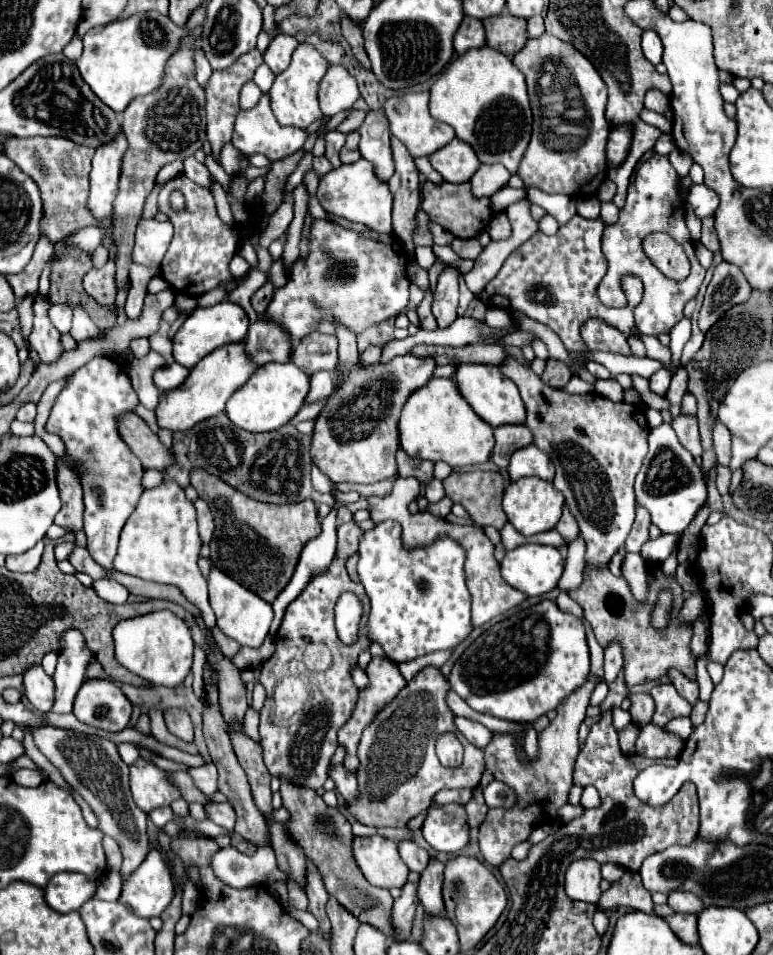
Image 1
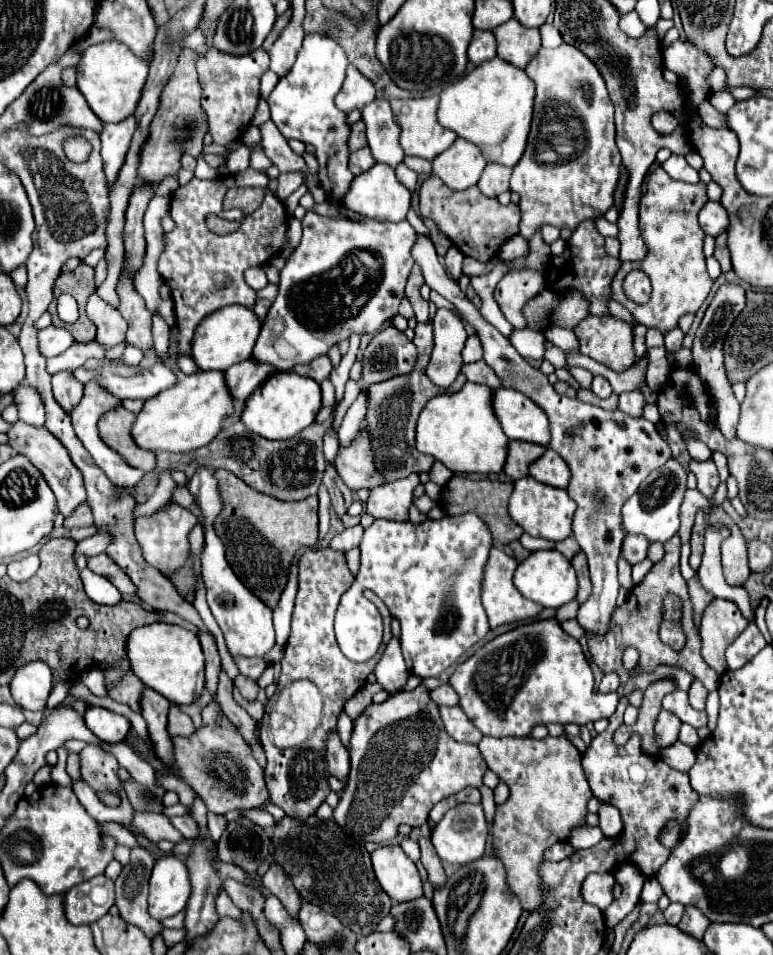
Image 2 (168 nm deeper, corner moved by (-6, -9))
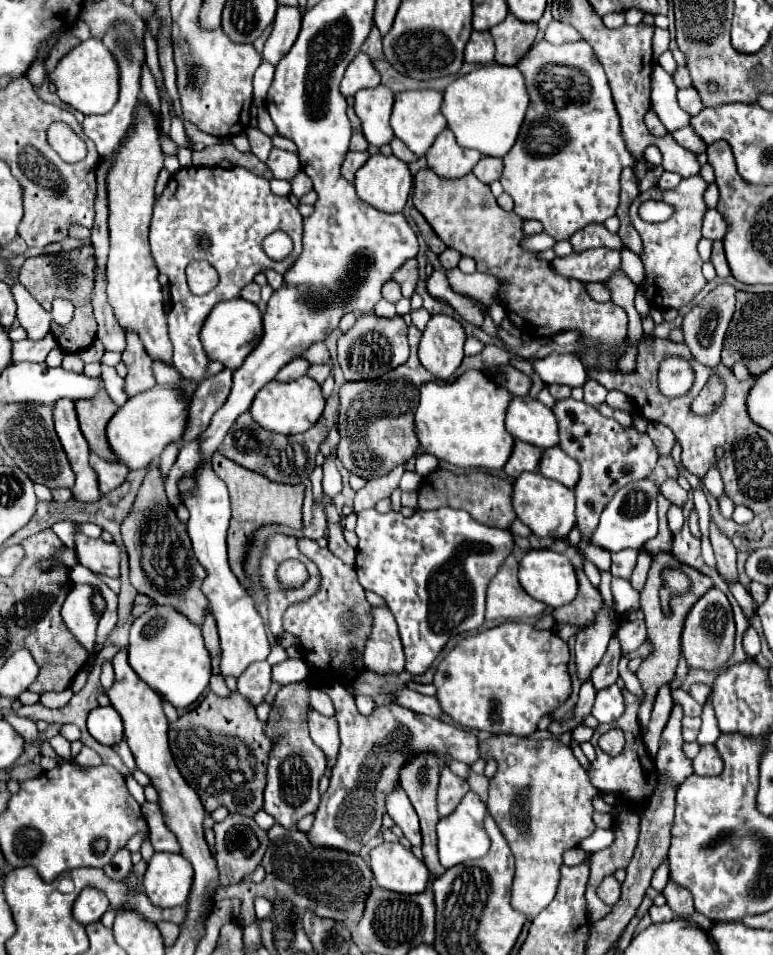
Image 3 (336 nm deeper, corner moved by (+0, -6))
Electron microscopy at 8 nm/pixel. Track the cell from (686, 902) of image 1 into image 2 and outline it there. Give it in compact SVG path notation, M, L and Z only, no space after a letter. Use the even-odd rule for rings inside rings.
M670 904L666 910L664 910L664 916L666 916L666 922L668 924L678 924L680 918L684 916L684 904Z

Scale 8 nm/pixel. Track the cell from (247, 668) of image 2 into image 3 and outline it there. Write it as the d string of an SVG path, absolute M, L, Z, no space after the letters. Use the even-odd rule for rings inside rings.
M268 661L254 663L246 669L242 677L238 677L238 691L242 697L246 697L252 707L258 707L272 685L272 667Z

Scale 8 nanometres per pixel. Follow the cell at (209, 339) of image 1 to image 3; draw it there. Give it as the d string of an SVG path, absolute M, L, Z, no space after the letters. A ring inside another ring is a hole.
M240 297L218 303L208 315L206 325L202 327L202 333L200 333L200 341L206 349L206 355L212 361L222 361L232 371L244 363L250 351L258 345L260 337L262 337L262 311L258 309L258 305Z

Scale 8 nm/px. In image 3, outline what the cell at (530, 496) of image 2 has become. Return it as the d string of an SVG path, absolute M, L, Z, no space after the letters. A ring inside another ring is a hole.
M538 471L522 473L514 481L514 511L518 519L530 527L530 531L538 537L552 537L562 539L570 533L570 529L576 525L576 513L574 513L574 491L564 487L558 481L552 481L544 477Z

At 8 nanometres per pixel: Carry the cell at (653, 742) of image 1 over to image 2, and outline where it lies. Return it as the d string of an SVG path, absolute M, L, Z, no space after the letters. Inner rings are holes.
M660 712L658 722L656 722L656 744L660 750L672 746L678 742L678 730L680 730L680 720L676 720L676 716L672 716L670 712Z

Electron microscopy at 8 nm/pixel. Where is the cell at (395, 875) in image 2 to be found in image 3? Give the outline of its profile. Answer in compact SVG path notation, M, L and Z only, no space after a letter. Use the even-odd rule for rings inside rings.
M382 843L370 851L370 869L380 887L396 893L422 893L430 871L400 843Z

